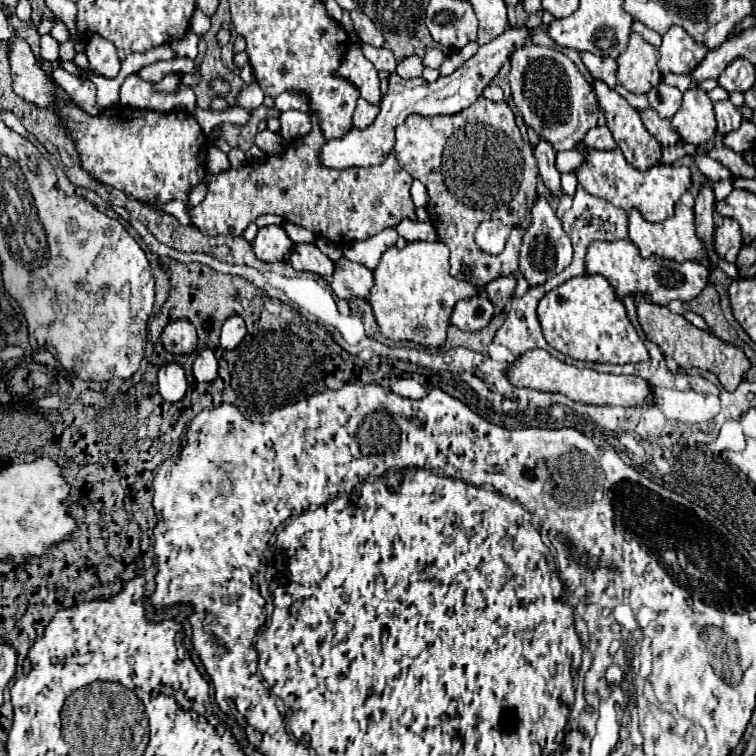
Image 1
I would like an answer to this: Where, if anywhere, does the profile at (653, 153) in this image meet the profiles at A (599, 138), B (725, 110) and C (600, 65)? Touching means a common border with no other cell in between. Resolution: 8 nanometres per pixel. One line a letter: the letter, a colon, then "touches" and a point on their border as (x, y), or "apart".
A: touches (612, 135)
B: apart
C: touches (604, 83)

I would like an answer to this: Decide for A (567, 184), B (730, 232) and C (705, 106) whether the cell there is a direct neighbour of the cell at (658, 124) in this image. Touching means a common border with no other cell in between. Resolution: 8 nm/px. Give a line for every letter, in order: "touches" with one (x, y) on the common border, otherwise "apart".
A: apart
B: apart
C: touches (675, 131)

